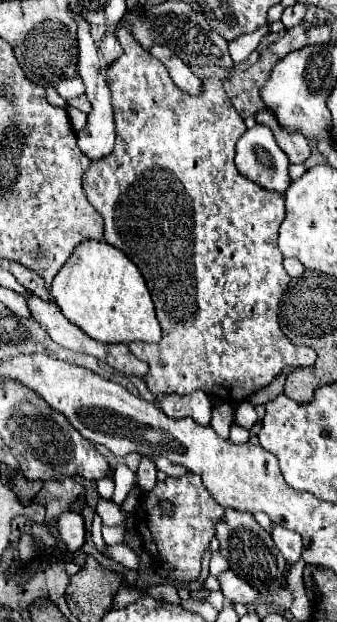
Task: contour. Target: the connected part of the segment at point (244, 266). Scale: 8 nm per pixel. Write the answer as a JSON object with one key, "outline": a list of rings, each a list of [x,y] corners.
{"outline":[[[120,21],[112,31],[124,49],[124,53],[116,61],[112,61],[106,69],[106,81],[108,81],[110,91],[112,91],[112,105],[116,109],[116,145],[108,157],[104,157],[100,161],[92,161],[90,169],[84,175],[84,187],[86,187],[88,201],[104,217],[106,243],[120,249],[140,269],[140,273],[144,275],[146,285],[150,289],[152,301],[156,305],[156,317],[158,317],[160,327],[162,327],[160,343],[130,343],[128,347],[140,361],[148,363],[148,373],[144,375],[144,383],[154,393],[154,397],[158,397],[158,401],[160,401],[160,397],[166,397],[172,393],[190,395],[190,393],[202,389],[204,393],[212,395],[214,399],[220,399],[226,403],[242,403],[250,395],[254,395],[256,391],[266,387],[284,367],[310,367],[316,361],[314,349],[302,347],[302,345],[300,347],[292,345],[278,325],[278,303],[280,303],[280,297],[290,283],[290,277],[282,267],[284,257],[282,257],[278,243],[276,243],[280,223],[284,221],[284,197],[278,193],[266,191],[258,185],[252,185],[246,177],[242,177],[238,173],[238,169],[234,165],[234,145],[242,137],[242,133],[246,131],[246,125],[244,125],[244,119],[232,107],[220,79],[204,79],[202,93],[198,93],[198,97],[194,97],[190,93],[182,93],[182,89],[178,89],[178,85],[174,85],[174,81],[170,79],[168,69],[158,59],[150,57],[150,53],[134,41],[134,35],[130,35],[130,25]]]}

